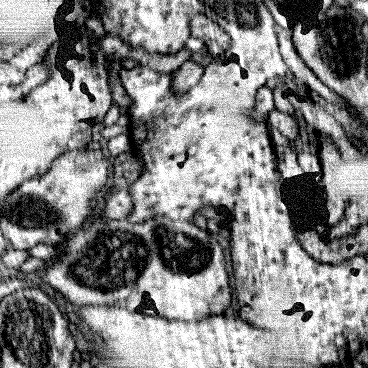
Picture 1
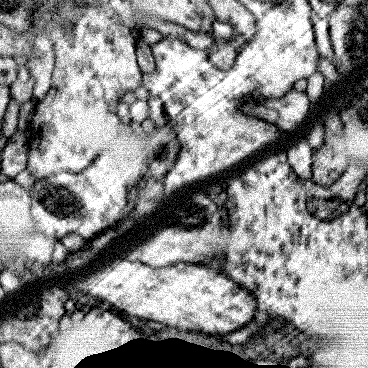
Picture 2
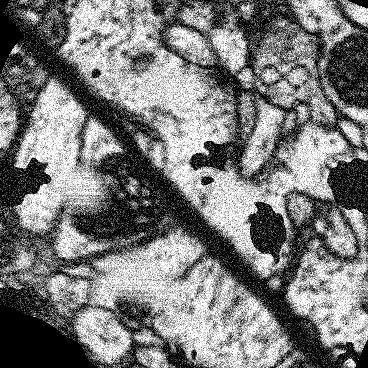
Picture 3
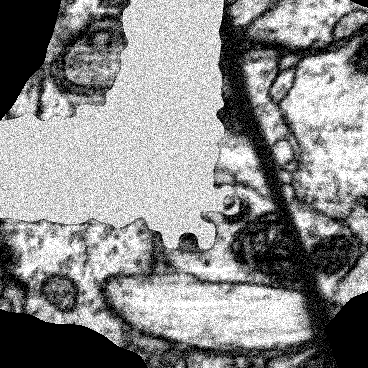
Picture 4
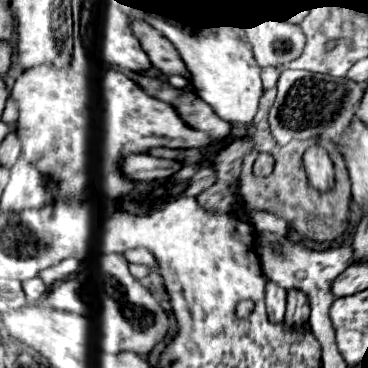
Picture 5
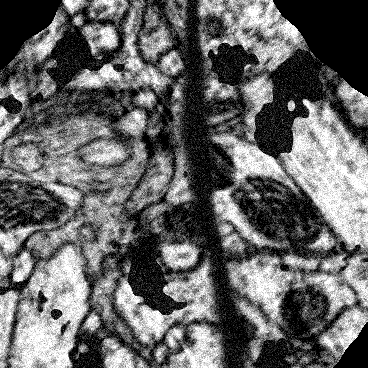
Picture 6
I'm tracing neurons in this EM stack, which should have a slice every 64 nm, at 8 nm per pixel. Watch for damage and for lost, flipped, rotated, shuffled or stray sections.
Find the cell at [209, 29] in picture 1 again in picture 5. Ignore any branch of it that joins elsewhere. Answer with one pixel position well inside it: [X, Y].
[159, 47]

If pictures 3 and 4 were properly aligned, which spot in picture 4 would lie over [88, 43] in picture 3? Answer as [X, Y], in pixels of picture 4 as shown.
[75, 249]

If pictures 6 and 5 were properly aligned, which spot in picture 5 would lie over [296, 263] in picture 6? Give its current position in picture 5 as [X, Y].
[60, 263]

